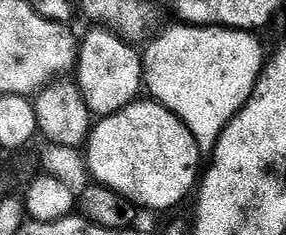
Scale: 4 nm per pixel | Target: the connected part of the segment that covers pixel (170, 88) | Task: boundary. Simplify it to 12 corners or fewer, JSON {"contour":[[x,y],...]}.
{"contour":[[170,27],[149,98],[213,156],[264,66],[257,34]]}

